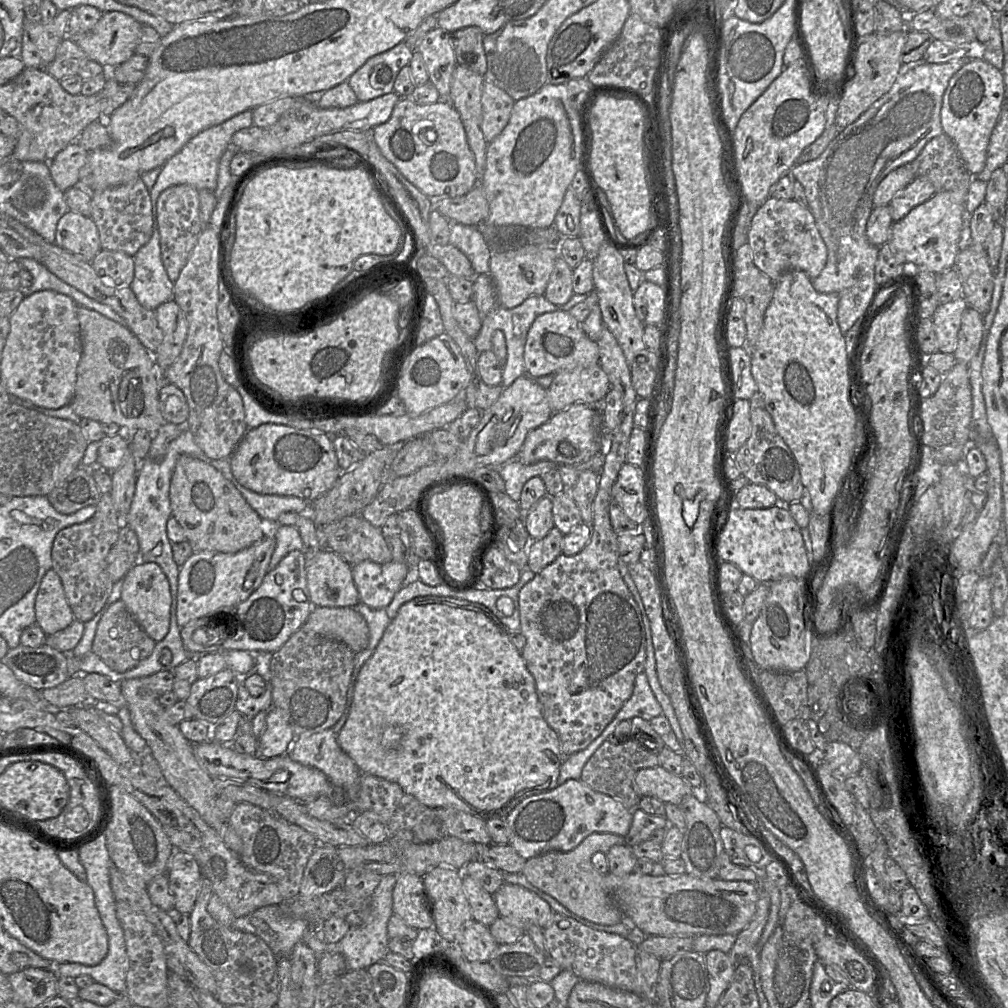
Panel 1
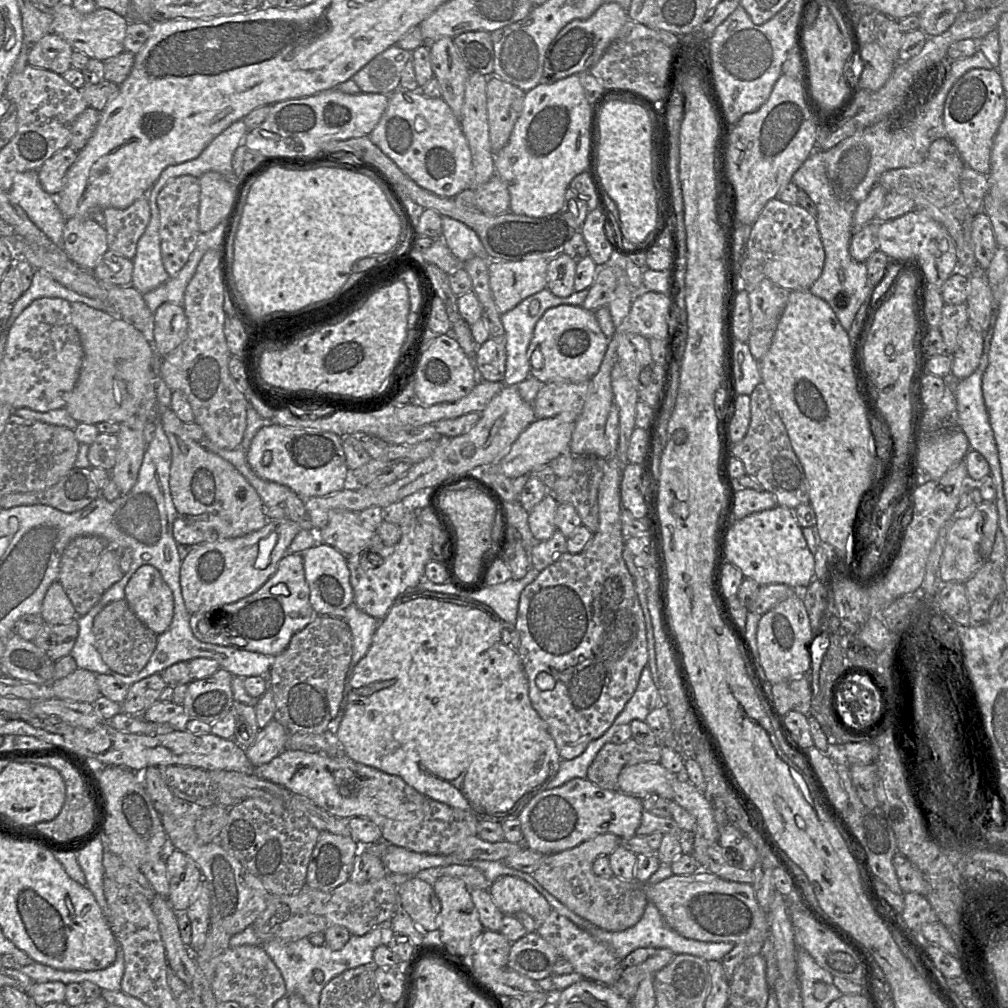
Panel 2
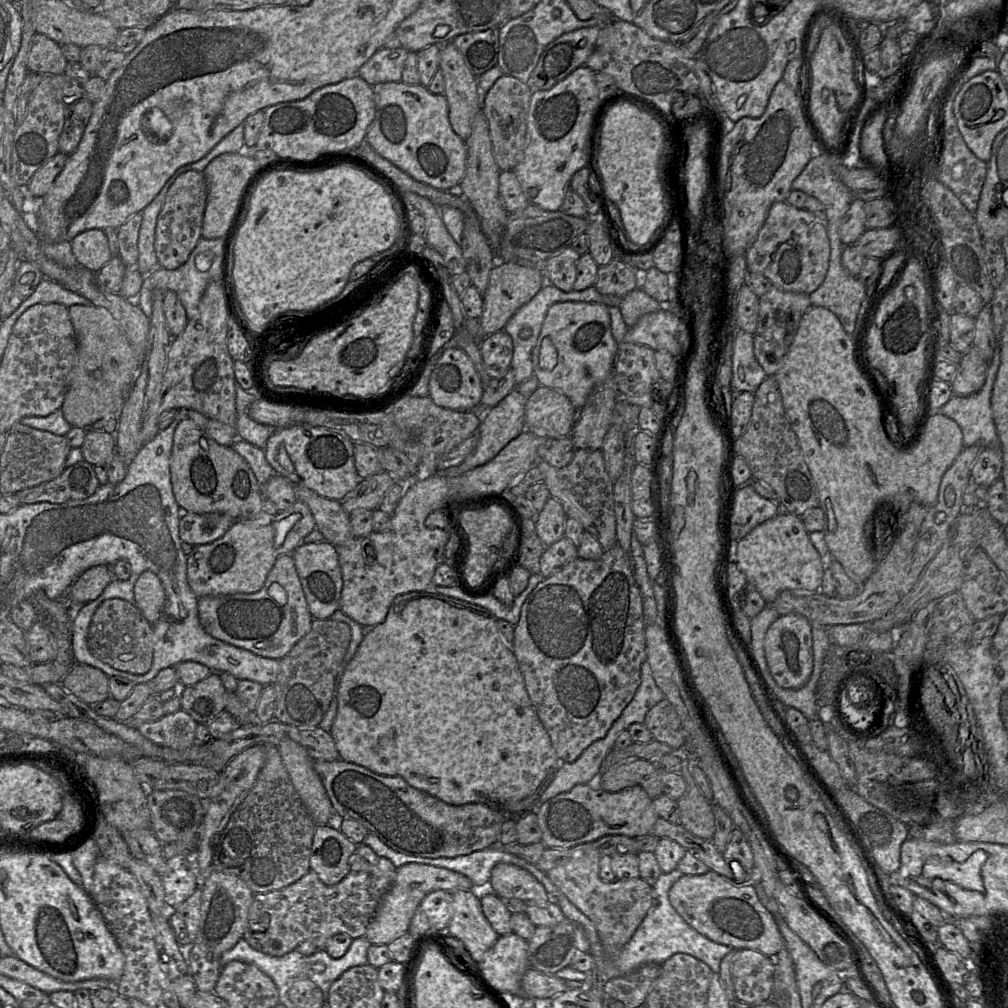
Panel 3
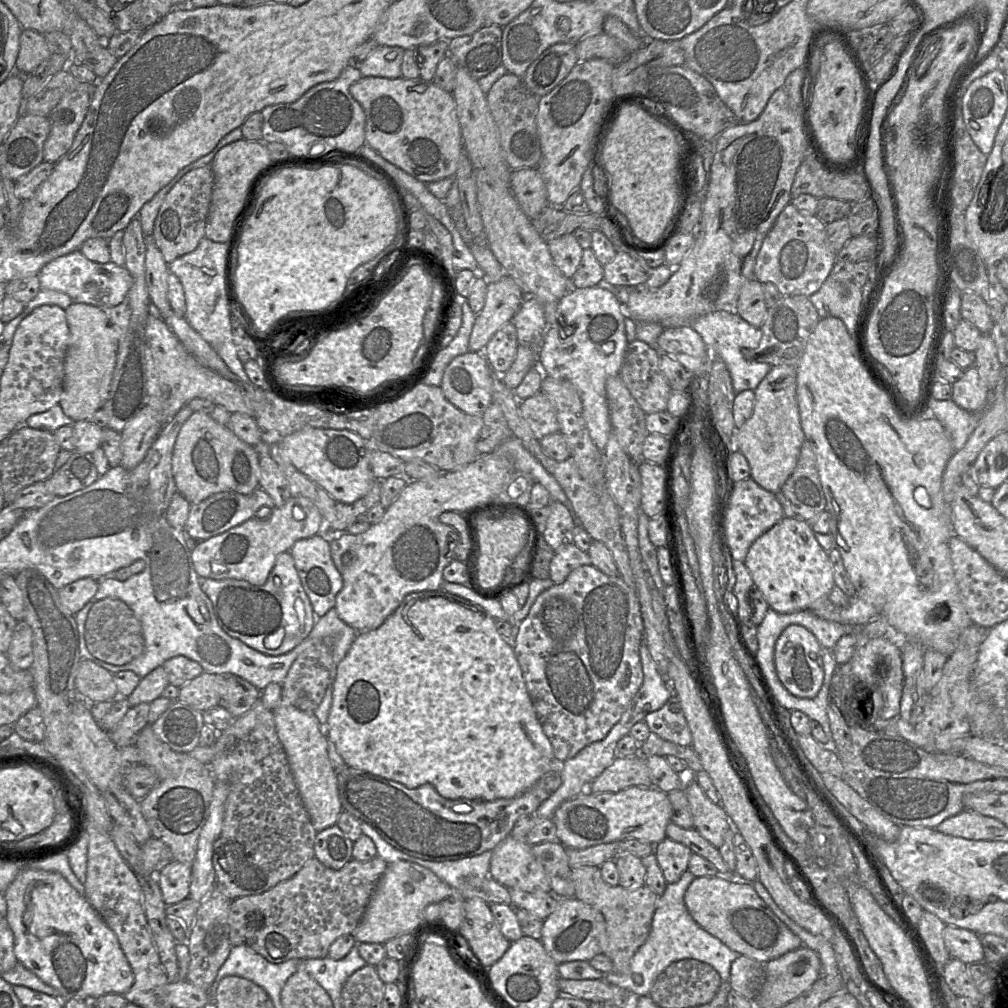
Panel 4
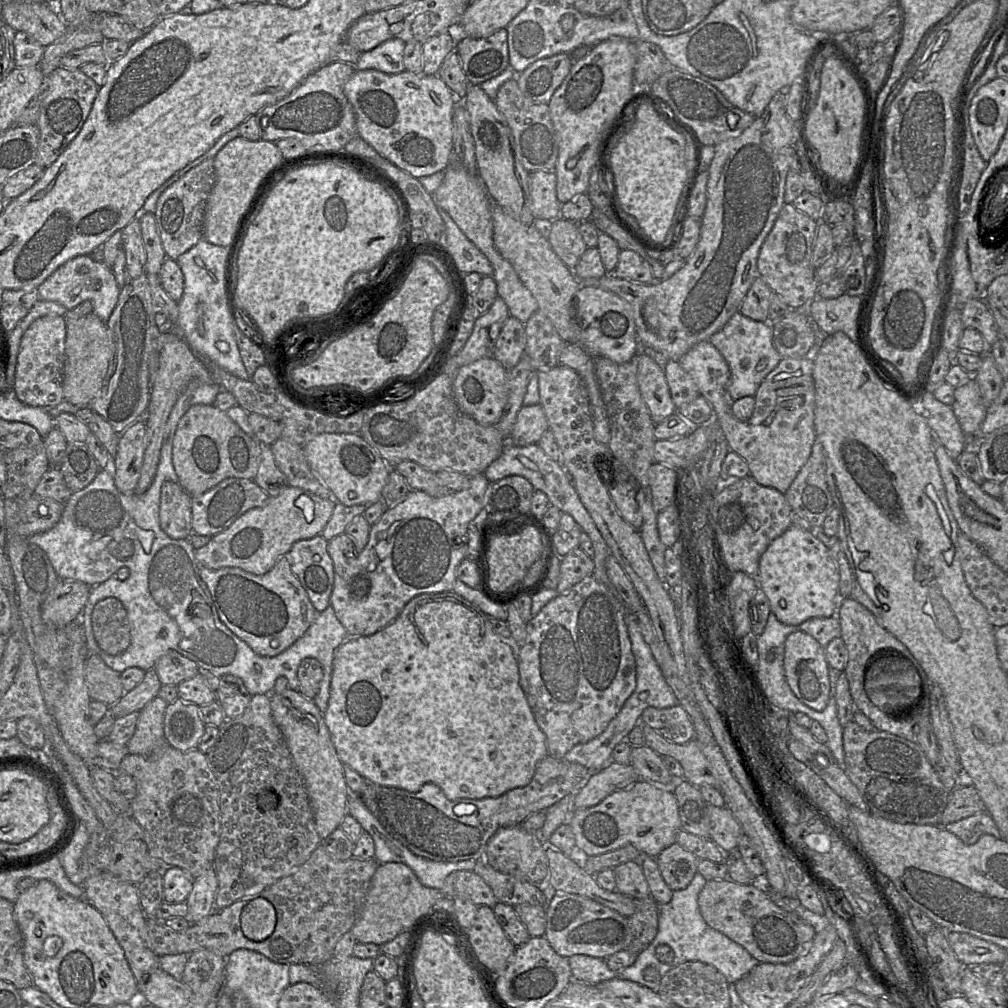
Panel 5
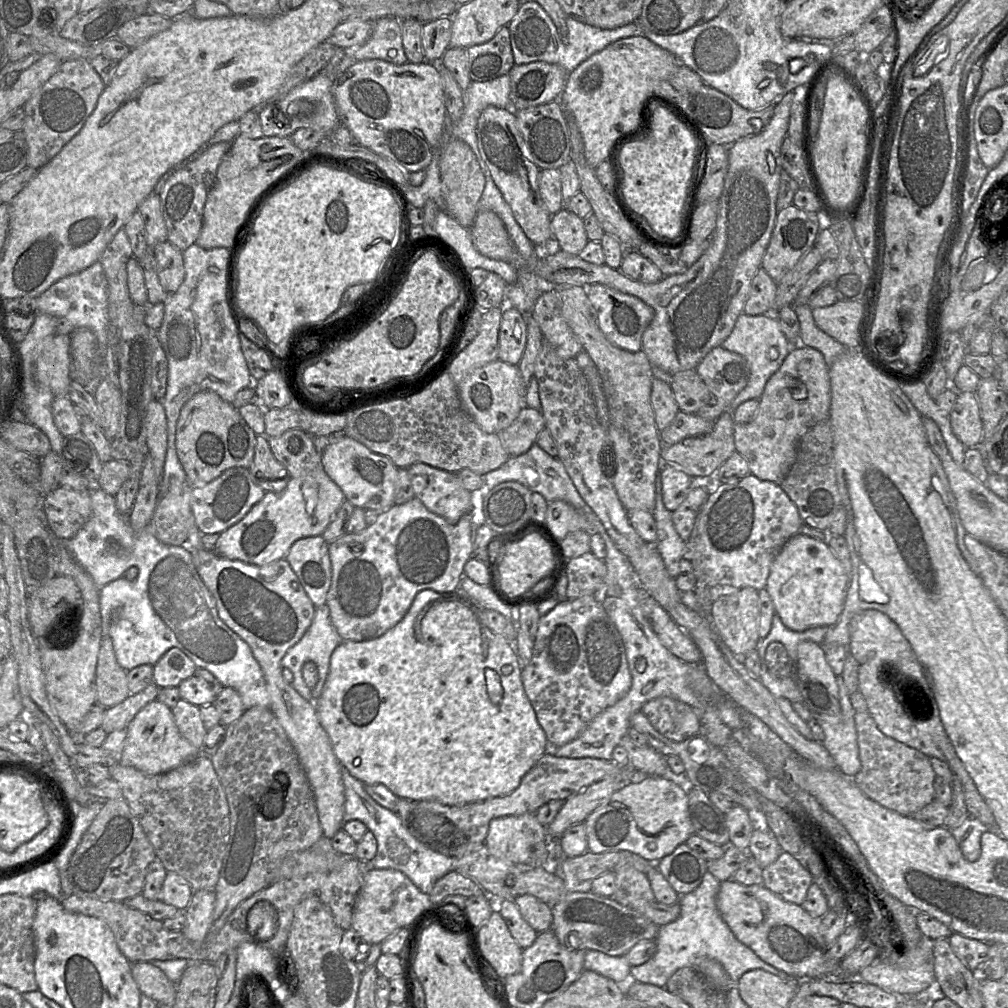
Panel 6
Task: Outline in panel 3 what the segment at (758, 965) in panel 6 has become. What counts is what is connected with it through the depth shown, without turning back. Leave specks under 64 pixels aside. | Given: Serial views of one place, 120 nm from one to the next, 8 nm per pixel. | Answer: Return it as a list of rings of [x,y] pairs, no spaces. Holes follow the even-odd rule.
[[[678,869],[668,873],[661,873],[656,883],[652,886],[653,905],[630,941],[623,947],[617,959],[610,959],[605,955],[593,922],[574,906],[563,893],[558,895],[556,903],[561,908],[565,918],[578,923],[584,930],[590,945],[589,953],[595,960],[595,968],[590,973],[597,978],[597,985],[603,985],[615,977],[624,976],[645,964],[654,963],[662,965],[667,959],[677,953],[689,954],[707,964],[713,973],[719,973],[721,960],[733,948],[716,943],[697,932],[685,922],[669,901],[668,894],[671,886],[683,875]]]

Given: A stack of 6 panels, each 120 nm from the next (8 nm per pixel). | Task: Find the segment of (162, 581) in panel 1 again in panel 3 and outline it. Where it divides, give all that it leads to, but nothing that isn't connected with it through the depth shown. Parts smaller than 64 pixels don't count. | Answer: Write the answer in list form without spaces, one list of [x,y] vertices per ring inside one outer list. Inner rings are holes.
[[[144,571],[134,585],[134,604],[146,620],[154,624],[161,616],[165,602],[165,591],[158,576]]]

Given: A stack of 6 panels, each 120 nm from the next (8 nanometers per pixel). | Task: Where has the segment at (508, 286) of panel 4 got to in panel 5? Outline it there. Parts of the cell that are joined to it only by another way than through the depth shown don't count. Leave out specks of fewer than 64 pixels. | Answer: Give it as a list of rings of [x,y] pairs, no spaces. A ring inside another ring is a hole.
[[[498,296],[489,310],[475,321],[469,339],[457,355],[458,366],[470,364],[483,357],[493,357],[496,340],[509,316],[505,301]]]

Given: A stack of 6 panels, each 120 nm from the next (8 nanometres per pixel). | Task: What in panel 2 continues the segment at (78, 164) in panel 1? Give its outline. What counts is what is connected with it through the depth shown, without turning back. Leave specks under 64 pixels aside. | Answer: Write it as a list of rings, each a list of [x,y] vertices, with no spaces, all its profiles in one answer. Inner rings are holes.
[[[68,146],[58,150],[38,170],[42,188],[52,196],[57,196],[63,189],[66,174],[76,161],[78,152]]]

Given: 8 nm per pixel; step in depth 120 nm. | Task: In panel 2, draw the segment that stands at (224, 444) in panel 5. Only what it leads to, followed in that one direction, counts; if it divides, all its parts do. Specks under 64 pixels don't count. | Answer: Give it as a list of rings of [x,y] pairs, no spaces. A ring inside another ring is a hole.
[[[169,408],[158,420],[170,442],[172,462],[170,466],[169,487],[178,517],[191,527],[201,531],[214,531],[218,539],[242,537],[260,530],[268,522],[262,500],[246,478],[227,460],[207,451],[197,441],[189,438],[183,429],[183,422]]]

